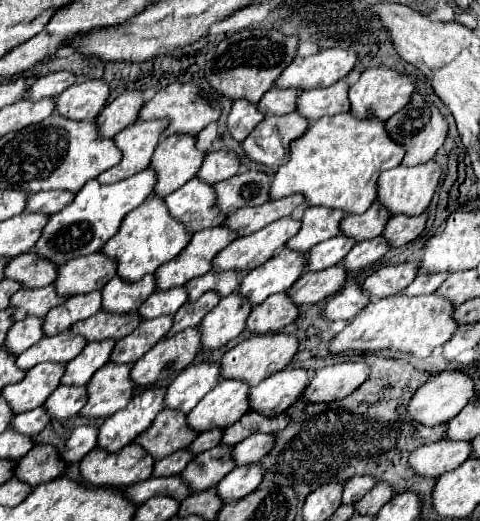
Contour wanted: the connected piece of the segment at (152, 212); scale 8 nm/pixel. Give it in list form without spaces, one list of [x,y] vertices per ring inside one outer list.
[[[149,197],[143,205],[127,213],[127,217],[121,221],[117,235],[103,245],[101,253],[117,261],[117,277],[135,283],[143,275],[153,273],[159,265],[175,259],[189,243],[189,239],[191,235],[185,231],[185,227],[169,215],[165,201],[159,197]]]

